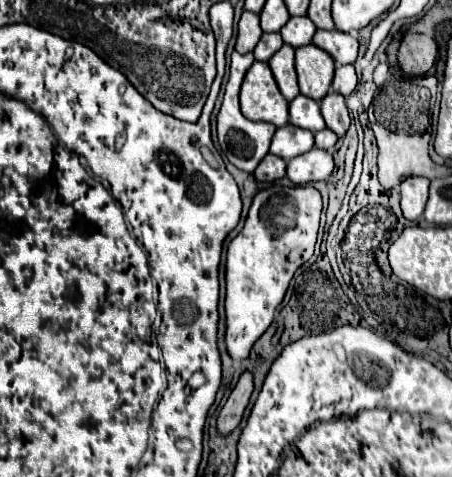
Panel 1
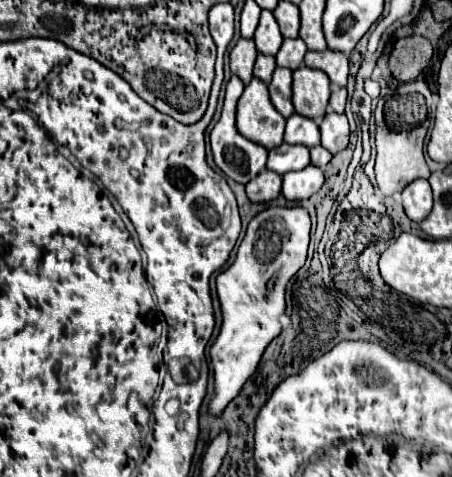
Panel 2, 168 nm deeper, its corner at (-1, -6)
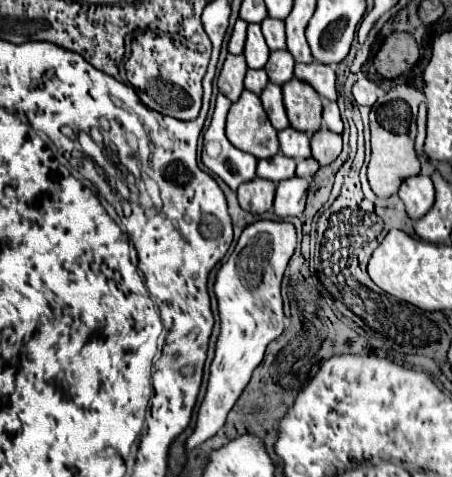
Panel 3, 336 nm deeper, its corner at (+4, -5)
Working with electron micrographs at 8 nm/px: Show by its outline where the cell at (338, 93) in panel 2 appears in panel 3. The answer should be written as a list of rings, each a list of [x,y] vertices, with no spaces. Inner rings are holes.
[[[325,101],[323,105],[323,123],[329,131],[333,133],[341,133],[343,131],[343,121],[339,117],[339,107],[333,101]]]

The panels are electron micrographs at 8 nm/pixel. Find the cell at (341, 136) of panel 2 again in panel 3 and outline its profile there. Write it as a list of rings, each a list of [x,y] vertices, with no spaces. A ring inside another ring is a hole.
[[[325,127],[319,129],[311,137],[311,157],[319,161],[321,167],[333,163],[341,153],[341,135],[327,131]]]

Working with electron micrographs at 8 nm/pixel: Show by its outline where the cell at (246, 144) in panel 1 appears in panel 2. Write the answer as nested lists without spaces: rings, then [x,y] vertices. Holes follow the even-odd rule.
[[[232,74],[230,82],[226,84],[226,98],[224,98],[224,108],[220,114],[220,120],[216,122],[216,126],[210,132],[210,144],[212,144],[212,152],[214,152],[214,162],[216,166],[232,180],[240,182],[240,184],[248,184],[264,166],[266,166],[266,158],[268,158],[268,150],[262,144],[254,144],[252,140],[244,138],[238,128],[236,128],[236,102],[244,92],[244,82]]]

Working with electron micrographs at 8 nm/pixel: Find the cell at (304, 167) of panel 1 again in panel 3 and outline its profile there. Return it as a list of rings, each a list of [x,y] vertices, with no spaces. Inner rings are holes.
[[[291,177],[287,181],[281,181],[277,185],[273,213],[279,219],[299,217],[303,213],[303,209],[305,209],[307,187],[309,187],[309,179],[301,179],[301,177]]]

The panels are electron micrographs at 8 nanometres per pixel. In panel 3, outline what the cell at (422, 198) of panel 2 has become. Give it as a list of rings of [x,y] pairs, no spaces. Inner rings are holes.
[[[415,175],[403,181],[399,189],[399,197],[407,207],[407,215],[417,221],[421,219],[435,203],[435,189],[429,177]]]

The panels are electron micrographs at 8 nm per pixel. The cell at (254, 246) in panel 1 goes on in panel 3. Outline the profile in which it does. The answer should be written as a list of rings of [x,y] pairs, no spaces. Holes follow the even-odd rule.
[[[257,221],[243,229],[233,255],[217,271],[213,289],[219,303],[221,335],[211,363],[207,395],[199,407],[201,415],[197,417],[197,427],[185,441],[187,453],[213,437],[225,425],[227,413],[247,387],[253,369],[263,361],[267,345],[283,333],[283,301],[279,287],[295,245],[297,233],[291,223]]]

